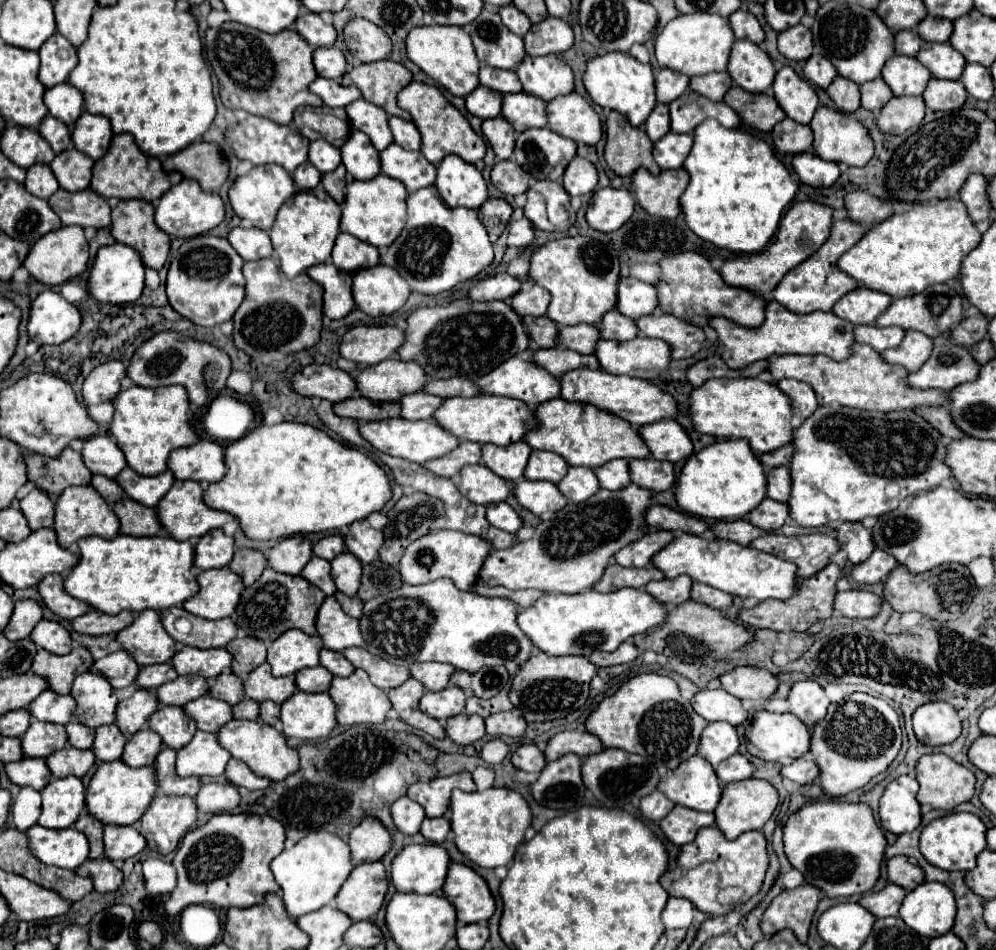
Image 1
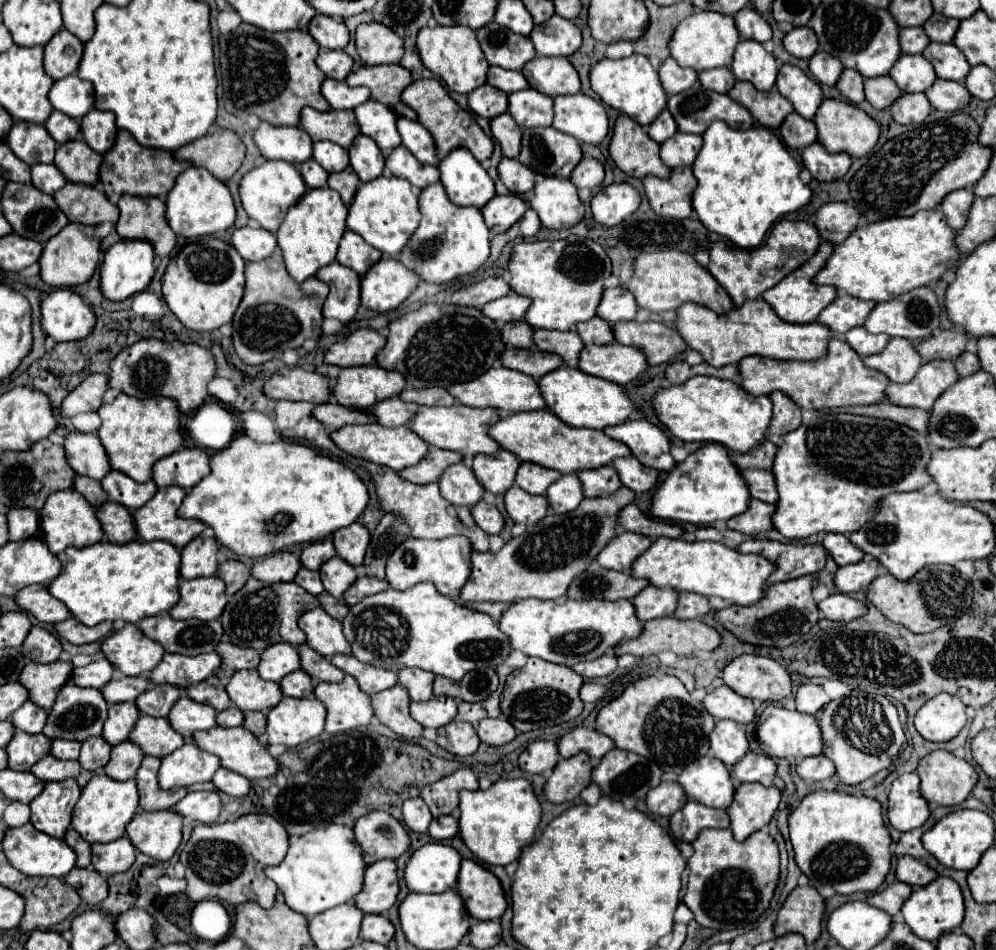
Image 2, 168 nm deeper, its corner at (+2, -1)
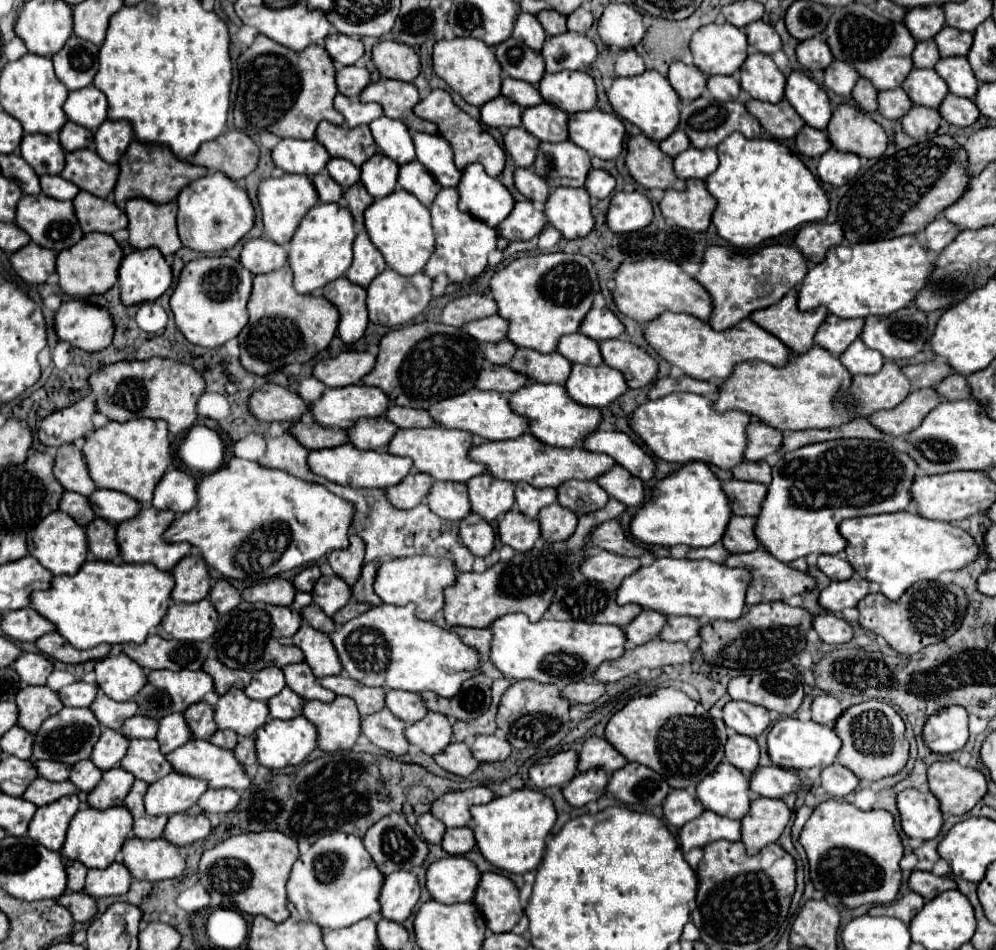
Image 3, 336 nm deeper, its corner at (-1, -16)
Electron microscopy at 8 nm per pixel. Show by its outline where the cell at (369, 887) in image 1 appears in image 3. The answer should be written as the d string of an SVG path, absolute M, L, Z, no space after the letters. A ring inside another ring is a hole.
M400 870L390 876L386 876L382 894L380 894L380 904L382 904L382 916L394 922L404 922L416 902L420 900L420 884L416 874Z

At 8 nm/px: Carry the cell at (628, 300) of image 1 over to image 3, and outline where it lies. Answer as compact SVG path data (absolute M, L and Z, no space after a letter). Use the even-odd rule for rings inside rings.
M592 308L584 316L578 332L596 340L596 342L602 342L602 340L608 340L608 338L624 336L624 324L608 308L602 308L602 310Z

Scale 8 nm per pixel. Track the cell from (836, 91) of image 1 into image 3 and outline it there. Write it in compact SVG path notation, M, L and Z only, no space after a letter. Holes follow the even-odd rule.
M860 78L858 84L854 86L852 98L856 100L856 104L864 110L864 112L874 112L878 108L878 90L874 88L874 84L866 78Z

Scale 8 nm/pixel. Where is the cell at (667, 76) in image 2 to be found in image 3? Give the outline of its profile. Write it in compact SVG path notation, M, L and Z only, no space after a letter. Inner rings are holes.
M680 60L670 64L668 80L682 100L696 100L706 88L706 76L700 72L700 68Z

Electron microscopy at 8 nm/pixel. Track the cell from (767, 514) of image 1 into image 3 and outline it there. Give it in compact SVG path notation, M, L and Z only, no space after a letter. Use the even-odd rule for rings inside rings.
M732 516L726 532L722 536L722 544L728 552L750 552L758 548L758 540L754 540L754 518L750 516Z

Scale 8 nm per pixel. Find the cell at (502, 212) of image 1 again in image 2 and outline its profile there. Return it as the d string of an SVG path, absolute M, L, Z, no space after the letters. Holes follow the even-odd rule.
M495 195L483 209L483 217L485 217L485 225L493 231L493 233L503 233L507 231L513 223L517 223L523 213L525 213L527 205L523 199L519 199L517 195Z

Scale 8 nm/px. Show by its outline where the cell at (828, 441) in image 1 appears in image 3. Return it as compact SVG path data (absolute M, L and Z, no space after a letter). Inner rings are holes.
M830 440L808 444L794 452L784 454L772 468L772 484L768 496L762 500L760 514L756 516L754 532L758 542L780 562L792 562L808 554L838 554L846 548L846 540L838 536L838 522L864 514L884 514L906 510L912 502L910 484L918 466L904 452L896 452L886 442L874 440Z

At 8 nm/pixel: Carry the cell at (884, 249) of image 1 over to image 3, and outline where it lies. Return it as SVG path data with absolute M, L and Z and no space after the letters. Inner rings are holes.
M900 236L900 238L892 238L892 240L854 244L854 246L850 246L850 252L852 252L850 260L844 262L838 258L836 248L830 248L826 252L826 258L808 270L806 278L802 280L800 292L798 292L798 310L806 312L806 310L812 310L818 306L826 306L828 312L838 310L838 312L832 312L838 318L866 318L870 314L886 316L890 312L896 312L896 310L908 306L914 300L914 292L918 292L918 288L922 288L922 284L926 284L926 276L930 276L932 258L922 248L922 242L916 236Z

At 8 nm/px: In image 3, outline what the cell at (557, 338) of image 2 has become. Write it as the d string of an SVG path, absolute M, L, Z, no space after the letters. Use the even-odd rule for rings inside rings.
M518 348L514 358L508 362L508 368L518 374L524 374L530 382L564 384L572 364L558 352L542 354L542 352L530 352L528 348Z

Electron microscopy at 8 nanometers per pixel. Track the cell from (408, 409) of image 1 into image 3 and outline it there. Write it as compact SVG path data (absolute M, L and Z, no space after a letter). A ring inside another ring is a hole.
M384 416L378 418L366 418L356 420L350 428L346 428L348 444L352 444L358 450L376 450L386 448L398 428L394 424L388 424Z

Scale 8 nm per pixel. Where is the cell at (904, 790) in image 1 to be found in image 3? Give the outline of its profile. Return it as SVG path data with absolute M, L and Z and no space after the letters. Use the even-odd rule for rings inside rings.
M904 790L898 794L898 810L902 818L902 830L910 838L930 840L936 838L942 828L940 802L932 792Z

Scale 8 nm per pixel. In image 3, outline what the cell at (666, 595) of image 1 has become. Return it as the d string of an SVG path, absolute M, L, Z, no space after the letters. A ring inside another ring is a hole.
M640 612L634 622L630 622L624 628L626 644L628 646L640 646L654 638L658 638L658 632L662 630L662 624L666 622L664 616L658 616L656 612Z

